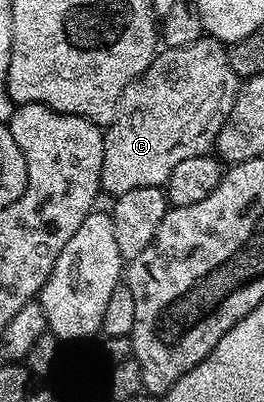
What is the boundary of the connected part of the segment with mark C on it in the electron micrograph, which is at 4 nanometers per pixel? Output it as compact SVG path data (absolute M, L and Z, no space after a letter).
M204 34L196 42L179 48L163 47L148 70L126 87L118 103L116 118L105 129L102 192L117 198L128 194L128 190L140 190L140 186L162 188L184 158L207 155L215 147L239 87L240 77L232 70L227 45L213 36Z

